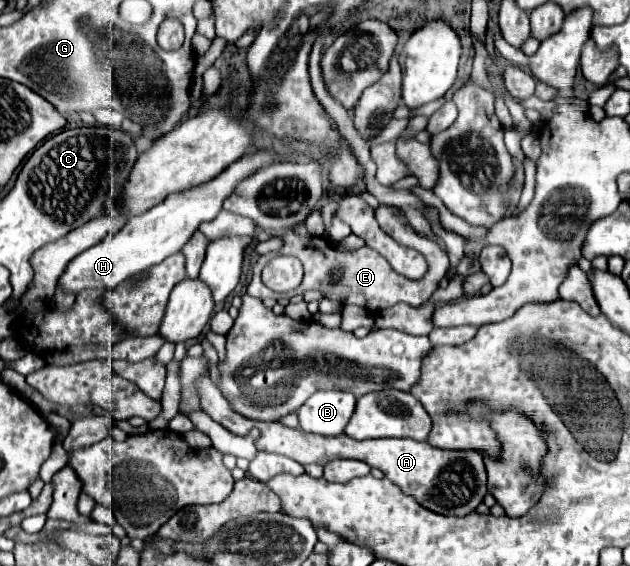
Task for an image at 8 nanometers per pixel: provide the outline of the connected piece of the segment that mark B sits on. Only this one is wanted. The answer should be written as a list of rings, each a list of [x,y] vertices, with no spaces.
[[[318,390],[298,410],[300,426],[306,432],[322,436],[338,436],[344,432],[354,412],[354,406],[356,398],[350,396],[350,392]]]

